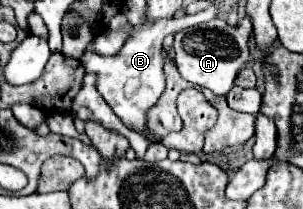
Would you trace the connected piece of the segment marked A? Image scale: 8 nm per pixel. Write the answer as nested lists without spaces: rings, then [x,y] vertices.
[[[249,17],[243,23],[229,25],[223,19],[211,19],[197,27],[183,29],[175,35],[173,51],[175,51],[175,65],[185,81],[197,85],[201,89],[209,89],[215,95],[227,95],[233,87],[237,73],[249,61],[249,35],[251,35],[251,21]]]

